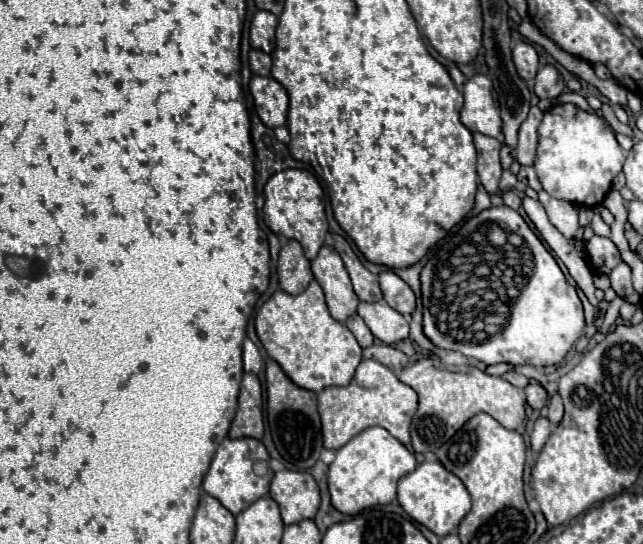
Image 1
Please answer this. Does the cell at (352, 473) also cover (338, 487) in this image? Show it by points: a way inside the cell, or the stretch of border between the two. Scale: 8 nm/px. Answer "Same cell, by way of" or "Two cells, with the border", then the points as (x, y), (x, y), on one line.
Same cell, by way of (344, 479)

